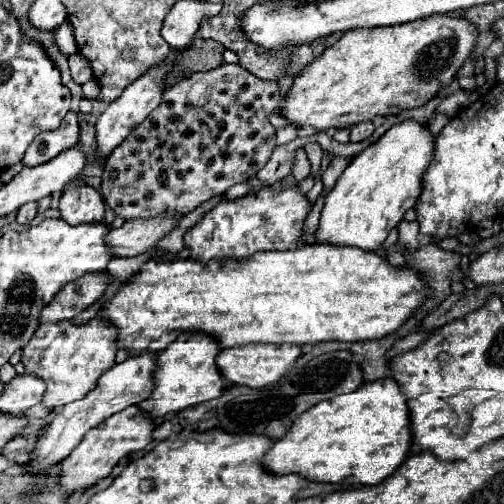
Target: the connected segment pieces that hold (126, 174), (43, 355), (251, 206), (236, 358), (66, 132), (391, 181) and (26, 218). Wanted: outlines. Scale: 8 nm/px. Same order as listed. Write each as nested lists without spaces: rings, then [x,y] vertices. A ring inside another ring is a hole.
[[[221,64],[219,68],[215,70],[209,70],[209,72],[197,72],[197,74],[191,74],[189,78],[177,82],[173,88],[169,88],[165,94],[163,94],[163,100],[161,104],[157,106],[157,110],[153,110],[133,132],[131,136],[121,144],[121,148],[117,148],[109,158],[107,158],[107,166],[103,170],[103,198],[105,198],[105,204],[109,208],[113,208],[115,216],[123,218],[123,220],[147,220],[147,218],[157,218],[157,216],[185,216],[189,212],[193,212],[197,206],[201,206],[205,200],[213,198],[213,196],[221,196],[227,188],[239,184],[239,182],[245,182],[249,176],[255,176],[269,160],[271,152],[275,150],[275,128],[269,124],[269,114],[271,112],[281,112],[281,104],[283,104],[283,98],[281,98],[281,92],[279,92],[279,84],[277,82],[271,82],[271,80],[261,80],[257,76],[253,76],[251,72],[247,72],[245,68],[241,68],[239,64]]]
[[[97,316],[81,326],[73,326],[69,322],[43,322],[33,340],[25,346],[21,362],[27,374],[33,374],[45,382],[41,404],[53,410],[91,392],[99,376],[115,364],[115,352],[117,346],[113,344],[111,324],[105,324],[105,320]]]
[[[297,186],[277,192],[261,188],[257,194],[233,202],[219,202],[185,234],[185,246],[191,248],[191,258],[201,262],[225,260],[229,256],[241,260],[259,250],[289,250],[303,244],[301,230],[309,208],[307,198]]]
[[[243,344],[243,346],[233,346],[229,350],[221,350],[217,354],[217,368],[225,380],[231,384],[239,386],[249,386],[249,388],[261,388],[265,384],[277,382],[281,376],[285,376],[295,360],[301,356],[301,348],[293,344]]]
[[[69,112],[63,120],[63,124],[57,128],[57,130],[51,130],[51,132],[41,132],[41,136],[37,136],[21,164],[25,166],[39,166],[39,164],[45,164],[49,160],[53,160],[55,156],[59,156],[63,150],[69,150],[77,144],[79,140],[79,124],[77,124],[77,114],[75,112]]]
[[[407,120],[395,124],[375,144],[353,158],[339,176],[335,188],[325,196],[315,242],[357,246],[367,252],[377,252],[391,228],[395,228],[403,220],[403,214],[415,206],[421,192],[421,176],[429,160],[433,160],[433,142],[427,126]]]
[[[29,202],[29,204],[23,204],[19,210],[17,210],[17,222],[19,224],[29,224],[35,214],[39,212],[39,204],[37,202]]]

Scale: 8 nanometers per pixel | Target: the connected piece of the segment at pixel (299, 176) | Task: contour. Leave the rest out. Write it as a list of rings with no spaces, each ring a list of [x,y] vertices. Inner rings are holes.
[[[299,150],[299,152],[297,152],[295,166],[293,166],[293,178],[295,178],[297,182],[301,182],[301,180],[305,180],[305,178],[309,176],[309,170],[311,170],[311,166],[309,166],[307,154],[305,154],[305,150]]]

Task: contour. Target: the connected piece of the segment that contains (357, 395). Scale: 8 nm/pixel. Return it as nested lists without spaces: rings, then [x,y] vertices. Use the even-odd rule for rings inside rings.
[[[393,378],[365,382],[349,394],[323,400],[303,412],[283,438],[275,440],[261,466],[271,474],[297,474],[327,484],[373,486],[393,474],[411,450],[411,428],[405,396]]]

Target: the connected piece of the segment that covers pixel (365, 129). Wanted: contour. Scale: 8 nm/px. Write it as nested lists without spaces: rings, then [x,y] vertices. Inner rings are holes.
[[[365,122],[365,124],[357,124],[351,128],[351,142],[361,142],[361,140],[367,140],[371,134],[373,134],[375,126],[373,122]]]

